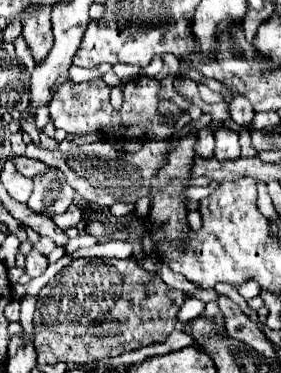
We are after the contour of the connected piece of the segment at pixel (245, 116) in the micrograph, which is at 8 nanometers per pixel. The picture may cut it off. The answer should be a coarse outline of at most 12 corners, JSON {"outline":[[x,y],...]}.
{"outline":[[242,95],[230,101],[234,123],[250,125],[252,103]]}

